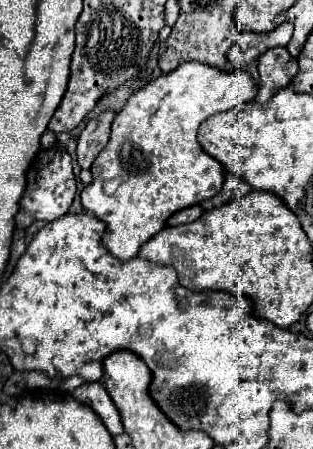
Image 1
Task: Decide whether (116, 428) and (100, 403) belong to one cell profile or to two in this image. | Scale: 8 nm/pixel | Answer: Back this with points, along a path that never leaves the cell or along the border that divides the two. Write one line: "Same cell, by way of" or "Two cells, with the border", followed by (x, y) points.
Same cell, by way of (113, 413)

